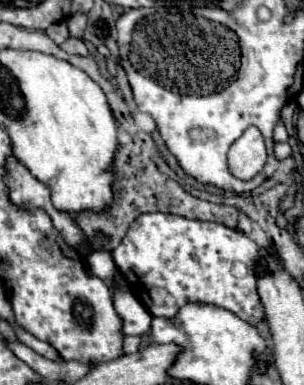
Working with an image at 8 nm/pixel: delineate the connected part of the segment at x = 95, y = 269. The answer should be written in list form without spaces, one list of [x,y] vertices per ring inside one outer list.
[[[92,251],[86,257],[86,265],[102,281],[110,281],[112,275],[118,271],[116,265],[114,265],[114,261],[112,261],[112,255],[110,253],[102,253],[102,251]]]

